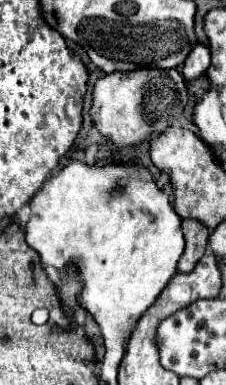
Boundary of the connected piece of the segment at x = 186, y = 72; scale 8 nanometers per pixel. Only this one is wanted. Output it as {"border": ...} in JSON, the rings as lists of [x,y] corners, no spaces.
{"border":[[[202,43],[194,45],[194,49],[190,51],[190,55],[184,61],[184,69],[182,69],[184,79],[190,81],[190,79],[196,79],[196,77],[202,77],[204,71],[208,69],[208,63],[210,63],[208,47],[202,45]]]}

